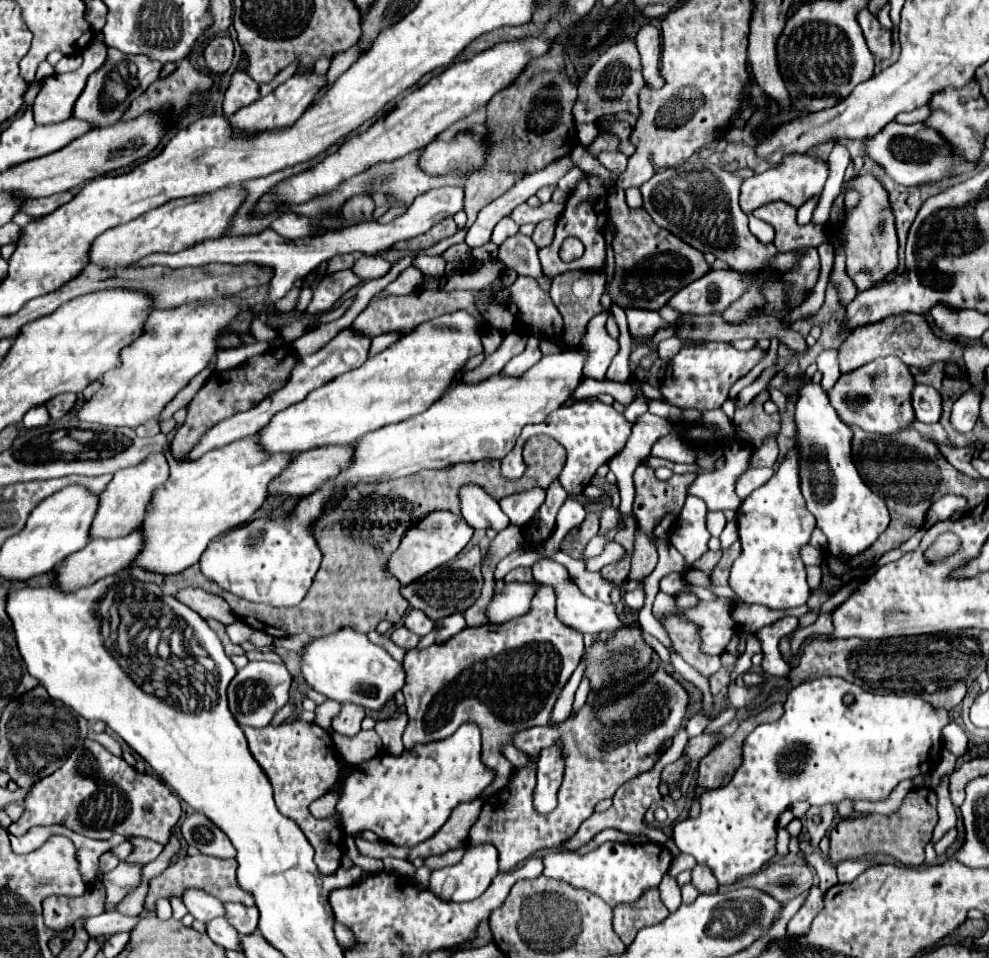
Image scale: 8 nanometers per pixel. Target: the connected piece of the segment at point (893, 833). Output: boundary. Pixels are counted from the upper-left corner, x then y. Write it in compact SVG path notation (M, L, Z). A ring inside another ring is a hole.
M916 787L912 789L906 799L904 807L896 811L894 815L884 819L872 817L872 815L858 815L854 819L842 819L832 829L832 863L840 863L846 859L860 859L864 855L890 855L902 865L918 867L924 863L924 847L928 845L932 837L932 829L938 821L936 815L936 803L938 797L928 787Z

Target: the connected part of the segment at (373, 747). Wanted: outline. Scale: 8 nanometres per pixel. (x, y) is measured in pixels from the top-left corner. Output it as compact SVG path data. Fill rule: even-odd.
M332 731L330 735L332 735L332 741L334 741L338 753L342 755L342 759L348 761L350 765L360 765L360 763L368 761L382 747L382 741L376 735L376 731L360 731L354 737L338 735L336 731Z

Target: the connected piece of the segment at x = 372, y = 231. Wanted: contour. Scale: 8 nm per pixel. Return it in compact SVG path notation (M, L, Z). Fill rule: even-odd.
M438 187L438 189L430 189L422 195L418 195L414 199L414 203L402 213L398 215L394 221L380 225L376 221L364 221L364 223L356 223L338 231L328 231L322 237L312 237L312 239L298 239L298 241L290 241L290 239L282 239L282 235L278 235L272 229L266 229L258 235L246 235L246 237L220 237L220 239L208 239L198 243L196 247L172 253L172 255L148 255L146 259L138 261L138 267L144 265L166 265L166 267L186 267L186 265L206 265L206 263L232 263L232 265L242 265L242 263L266 263L272 265L276 275L270 279L268 285L268 303L266 307L274 305L278 299L282 299L290 289L292 283L300 277L306 277L314 267L318 267L322 261L332 259L334 255L340 253L364 253L368 257L380 257L384 251L388 251L394 243L422 235L426 231L430 231L430 227L434 227L438 221L446 219L446 217L454 217L458 211L464 209L464 191L462 187Z

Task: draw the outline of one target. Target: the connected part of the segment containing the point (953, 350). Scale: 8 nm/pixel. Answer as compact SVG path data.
M900 313L900 315L886 317L878 323L868 323L866 327L852 329L850 335L842 341L838 349L838 359L841 374L858 369L858 367L862 367L862 365L866 365L878 357L888 357L888 355L900 357L908 367L928 369L940 361L942 363L960 361L964 357L964 349L966 349L966 345L960 341L948 341L948 339L936 337L924 315Z

